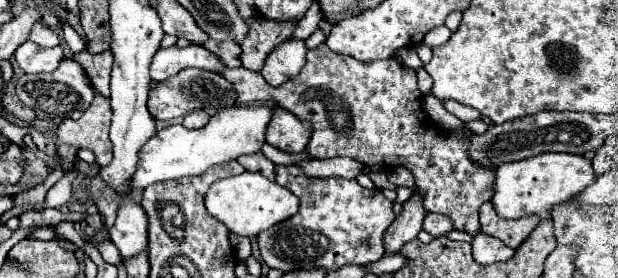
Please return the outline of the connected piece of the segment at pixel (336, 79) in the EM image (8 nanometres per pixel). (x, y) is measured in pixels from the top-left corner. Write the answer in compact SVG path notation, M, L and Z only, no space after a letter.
M321 43L307 53L305 71L299 75L301 83L289 79L281 87L271 87L259 73L249 73L249 69L243 67L221 69L221 75L233 85L241 105L271 101L277 107L311 121L313 137L307 145L307 153L313 159L351 157L363 165L377 165L385 171L403 165L413 173L429 213L447 215L455 229L467 231L473 237L479 233L479 207L485 201L491 201L495 169L479 167L469 161L469 141L461 139L461 133L453 135L439 127L433 129L433 121L421 111L415 69L405 67L393 57L369 63L355 61L329 51L329 47Z

